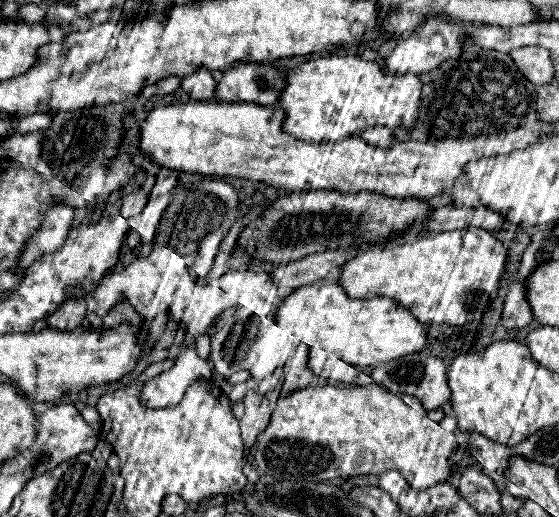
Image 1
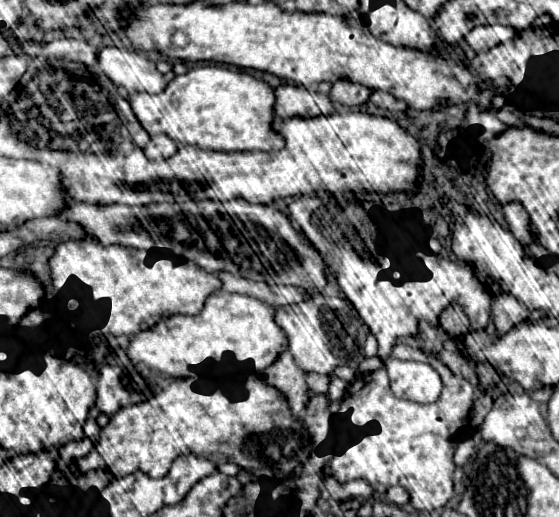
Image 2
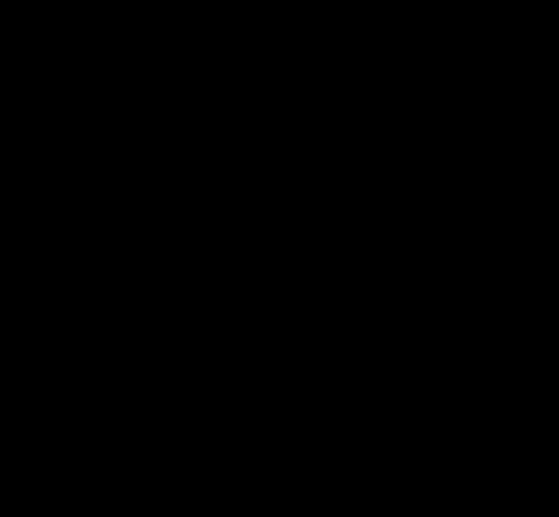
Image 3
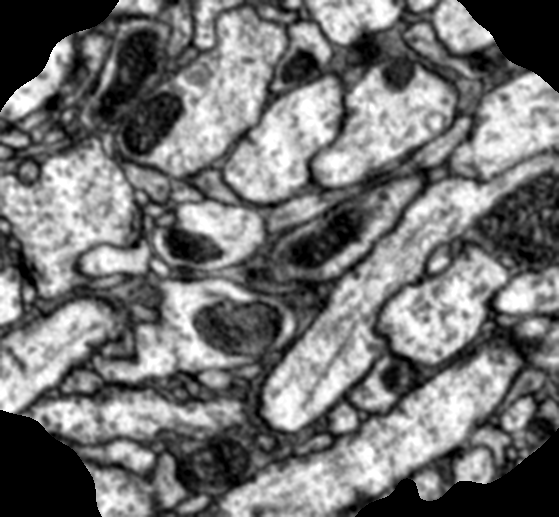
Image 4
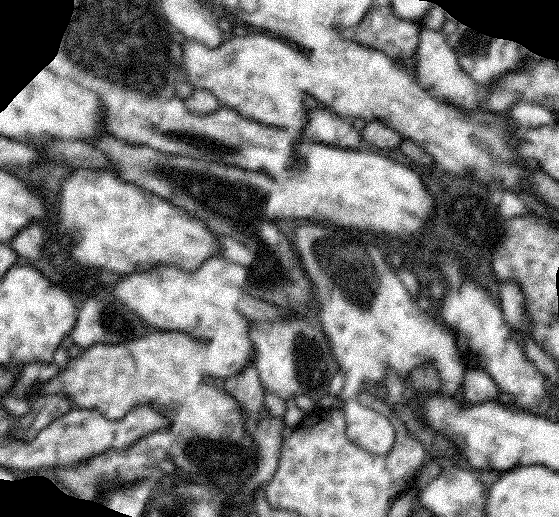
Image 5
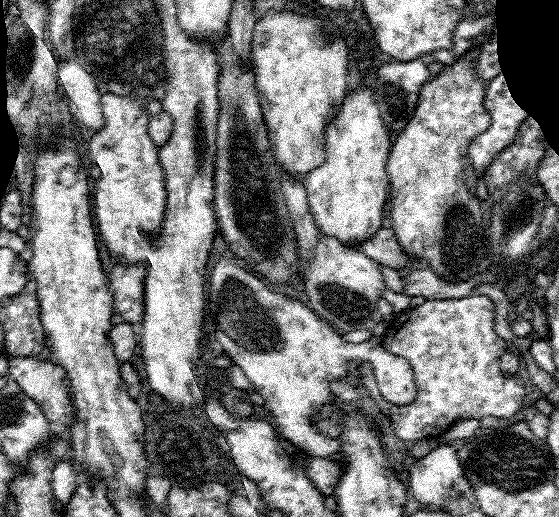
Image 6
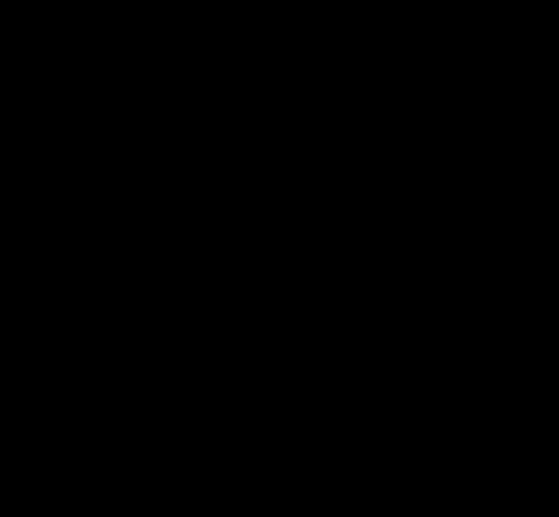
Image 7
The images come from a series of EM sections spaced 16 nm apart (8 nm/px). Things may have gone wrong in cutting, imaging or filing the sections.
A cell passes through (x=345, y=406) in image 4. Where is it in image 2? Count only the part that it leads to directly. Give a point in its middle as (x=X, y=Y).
(x=347, y=94)

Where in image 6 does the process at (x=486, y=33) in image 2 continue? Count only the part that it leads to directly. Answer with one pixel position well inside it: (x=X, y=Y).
(x=63, y=483)

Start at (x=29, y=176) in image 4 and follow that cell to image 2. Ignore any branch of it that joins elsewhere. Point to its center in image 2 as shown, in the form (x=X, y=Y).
(x=396, y=495)

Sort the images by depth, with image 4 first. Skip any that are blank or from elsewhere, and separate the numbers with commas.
4, 1, 6, 5, 2

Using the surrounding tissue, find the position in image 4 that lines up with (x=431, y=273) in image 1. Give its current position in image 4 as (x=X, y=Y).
(x=384, y=124)

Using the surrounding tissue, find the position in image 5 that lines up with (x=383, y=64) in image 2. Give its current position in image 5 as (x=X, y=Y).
(x=422, y=116)

